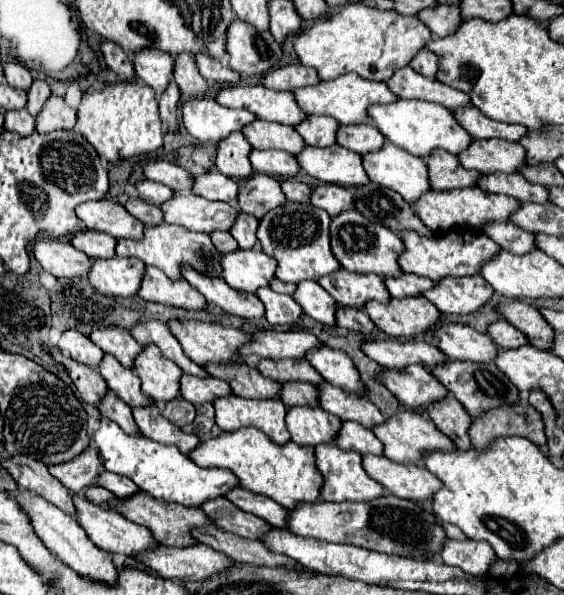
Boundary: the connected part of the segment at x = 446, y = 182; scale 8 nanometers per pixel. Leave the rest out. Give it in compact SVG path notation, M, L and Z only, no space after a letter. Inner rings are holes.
M435 150L427 158L427 166L429 166L431 188L439 192L457 190L457 188L473 188L477 186L477 180L483 176L475 170L465 170L459 158L445 150Z

